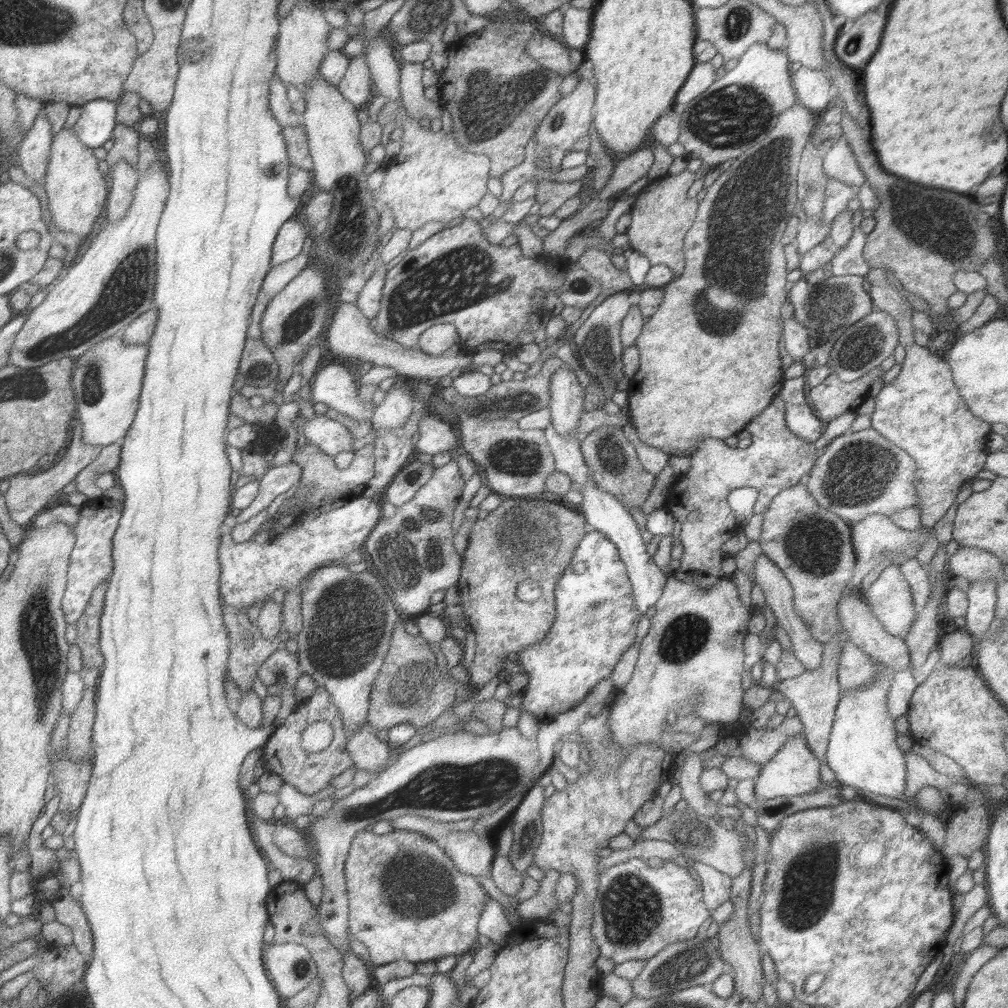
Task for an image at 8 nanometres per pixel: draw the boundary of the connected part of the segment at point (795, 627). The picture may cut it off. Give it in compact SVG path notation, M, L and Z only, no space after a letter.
M761 552L753 564L753 572L751 572L751 580L755 586L759 586L759 590L765 594L765 604L771 608L771 612L775 614L777 618L777 626L781 630L787 632L787 636L791 638L791 644L793 644L793 654L795 658L807 668L807 670L817 670L821 660L823 660L823 644L819 640L813 638L813 634L809 632L807 624L803 622L803 618L797 614L795 610L795 602L793 602L793 588L789 586L789 582L785 580L785 576L781 574L781 570Z

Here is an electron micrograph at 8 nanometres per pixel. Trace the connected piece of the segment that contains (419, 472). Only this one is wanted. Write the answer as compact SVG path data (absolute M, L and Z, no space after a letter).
M419 460L403 466L385 490L387 502L391 502L395 508L409 502L419 492L419 488L423 488L423 484L431 480L433 472L435 472L433 464L423 464Z

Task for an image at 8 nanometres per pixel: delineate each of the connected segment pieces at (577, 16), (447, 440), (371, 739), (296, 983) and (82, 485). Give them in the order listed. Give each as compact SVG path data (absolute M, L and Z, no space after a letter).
M565 6L565 16L563 16L563 34L561 40L569 50L583 50L591 38L591 20L593 20L593 8L583 10L583 8L571 8Z
M433 414L421 418L419 424L419 438L415 442L415 450L419 454L447 454L457 448L457 442L461 440L455 432L455 426L451 420L437 418Z
M365 724L363 728L351 732L345 748L355 762L355 770L369 772L373 778L377 778L377 774L381 774L391 764L389 754L393 748L387 742L377 740L375 734L369 732L369 726L371 724Z
M283 942L283 944L269 944L263 950L263 966L267 970L267 976L273 984L273 988L277 990L277 994L283 1000L295 998L303 988L307 988L311 984L313 978L317 978L317 962L311 960L311 954L305 946L301 944L291 944L291 942Z
M117 440L109 446L105 446L99 456L87 464L77 476L75 476L75 488L77 492L85 494L89 500L95 500L95 498L101 498L103 496L103 490L95 488L95 478L103 472L113 472L119 462L121 462L121 446L123 446L125 440Z

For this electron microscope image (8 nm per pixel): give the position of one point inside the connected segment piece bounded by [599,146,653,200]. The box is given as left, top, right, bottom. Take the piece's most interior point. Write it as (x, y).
(627, 171)

